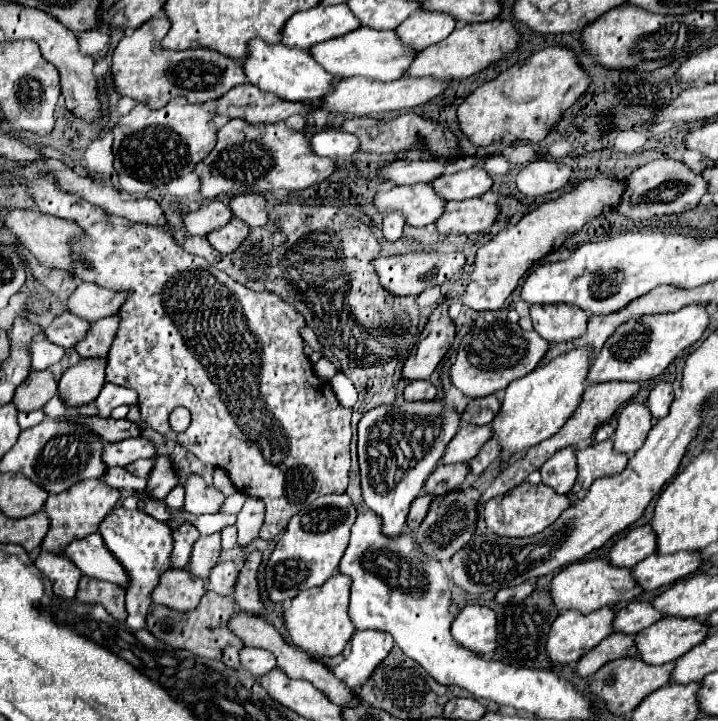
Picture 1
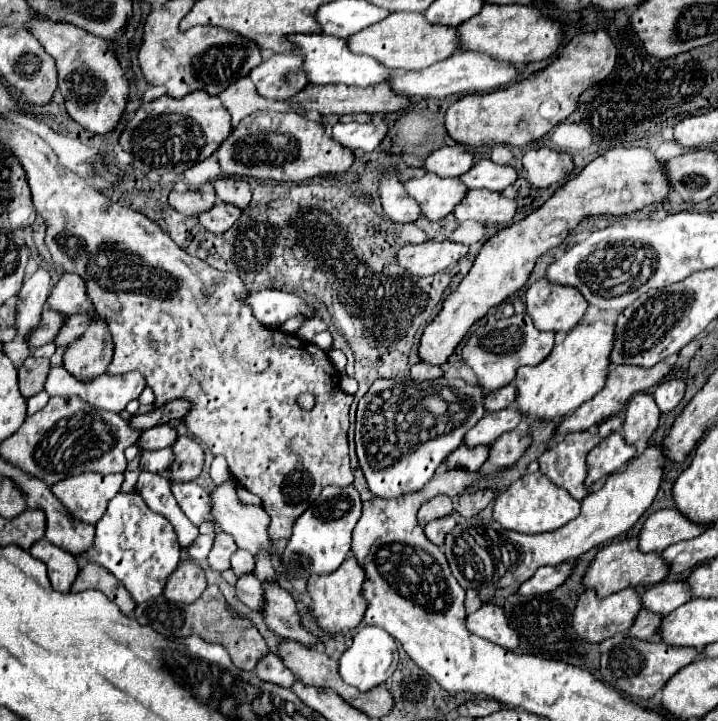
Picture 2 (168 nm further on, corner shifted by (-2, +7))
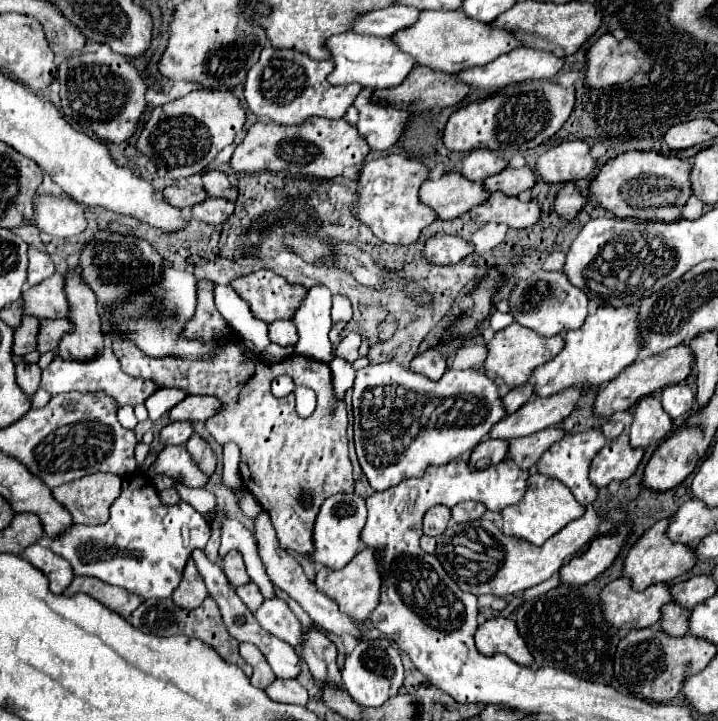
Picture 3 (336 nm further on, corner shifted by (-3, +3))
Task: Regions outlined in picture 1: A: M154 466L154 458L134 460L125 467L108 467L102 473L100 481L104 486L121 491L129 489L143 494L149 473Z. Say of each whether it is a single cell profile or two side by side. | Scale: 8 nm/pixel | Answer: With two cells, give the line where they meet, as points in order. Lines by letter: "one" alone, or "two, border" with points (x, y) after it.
A: two, border (124, 467), (138, 477), (146, 479)

